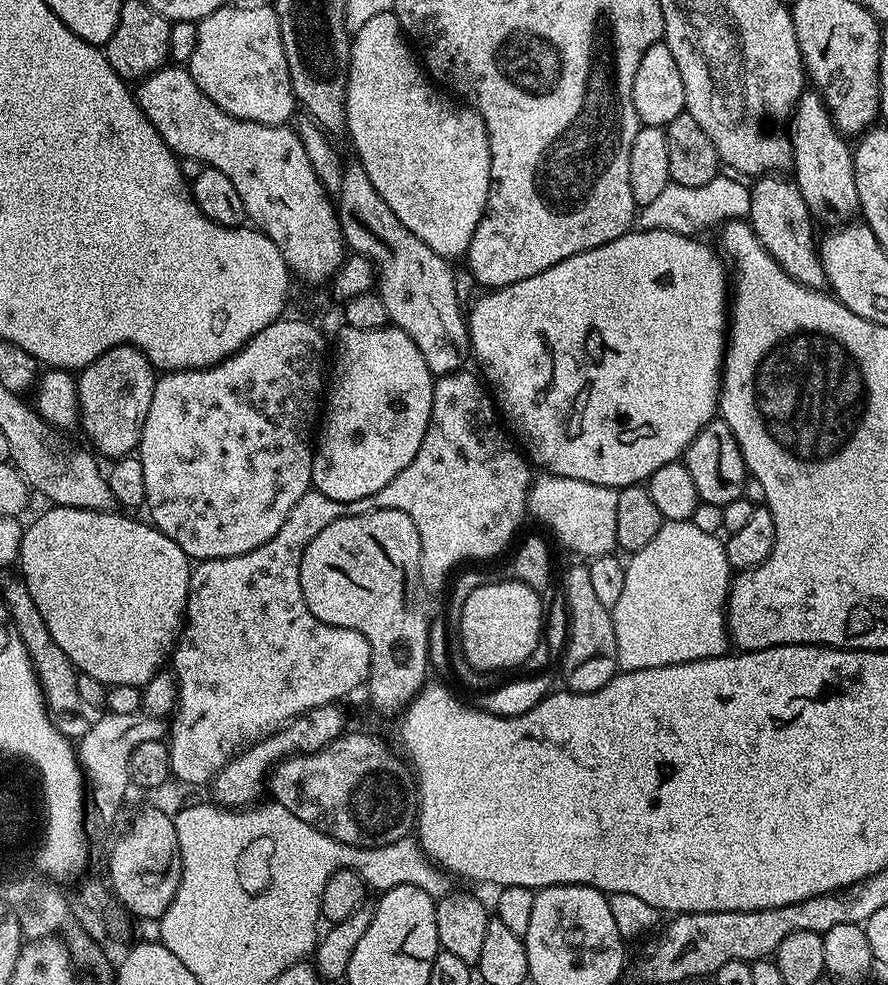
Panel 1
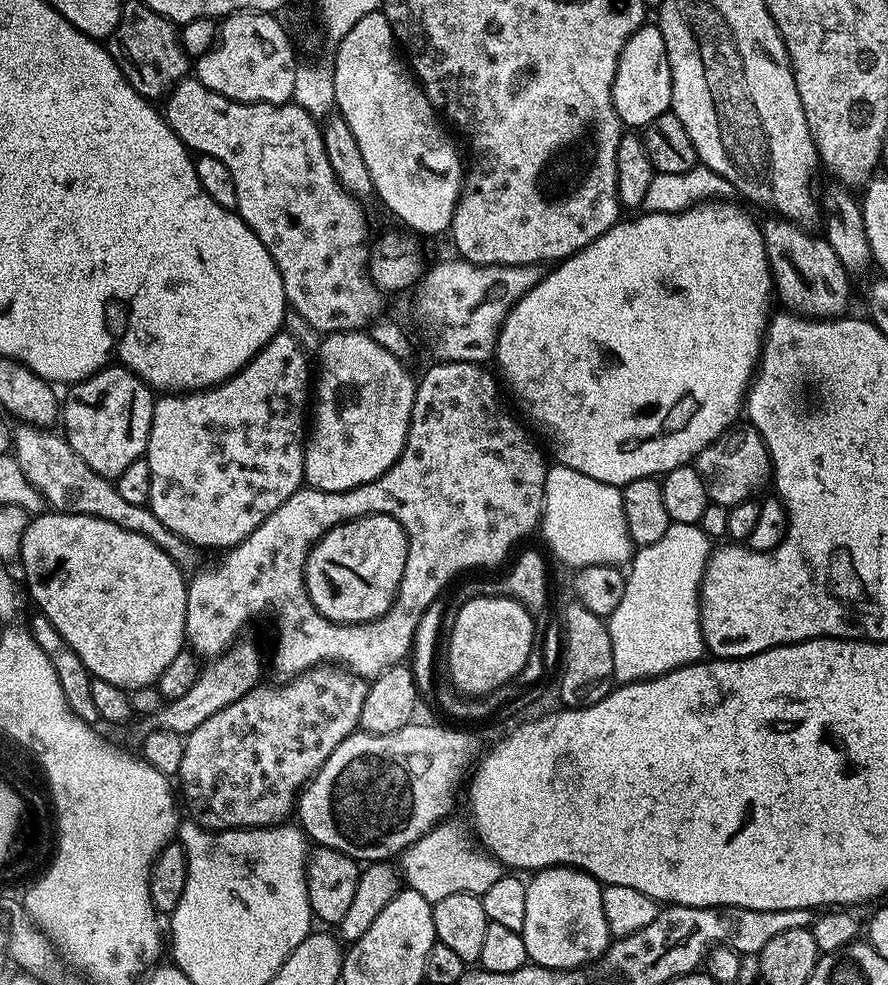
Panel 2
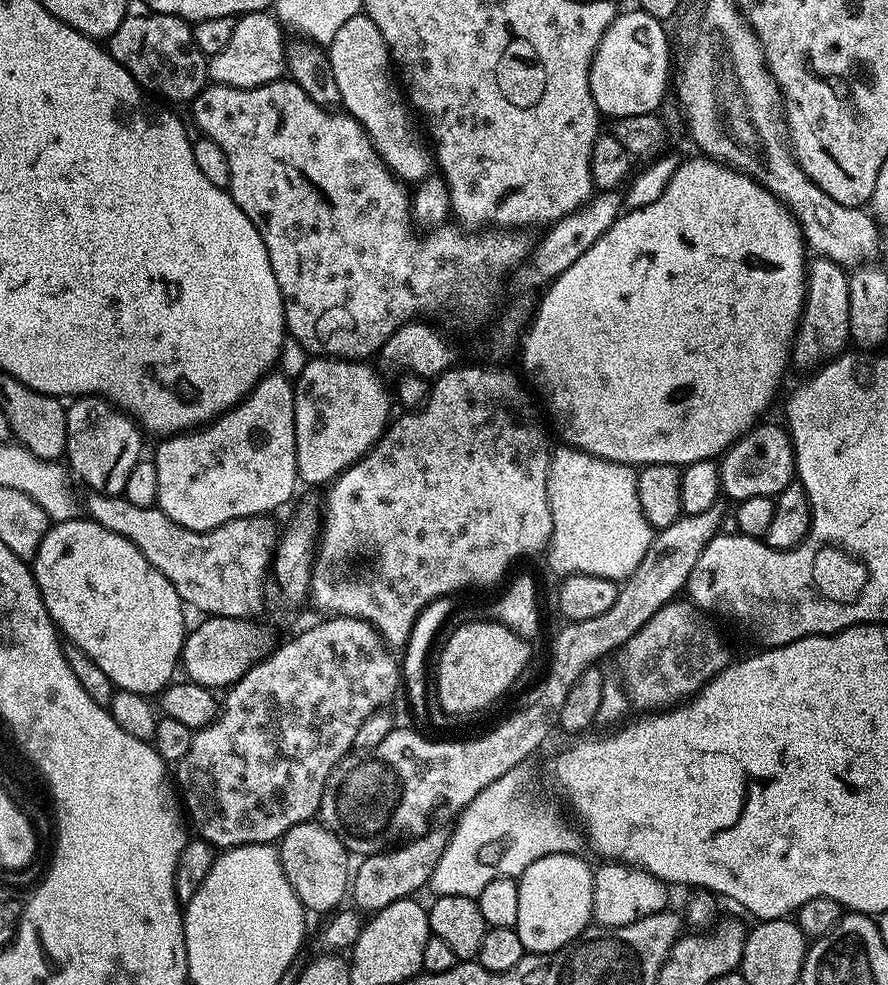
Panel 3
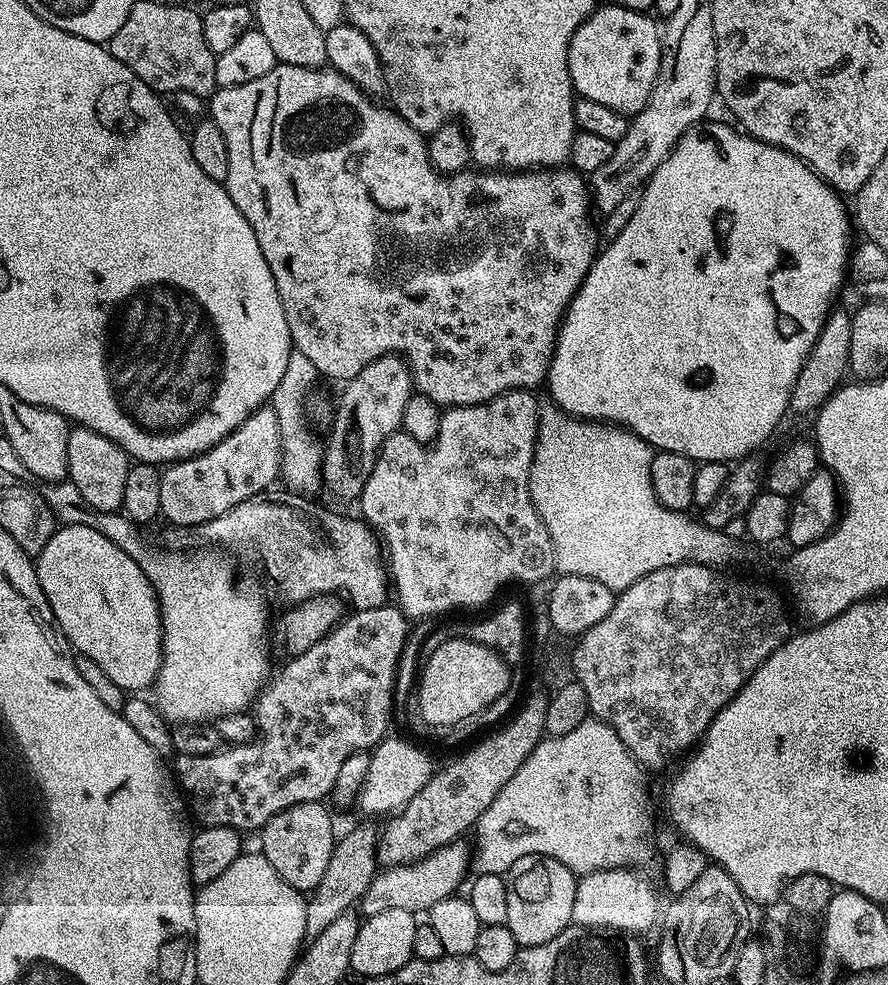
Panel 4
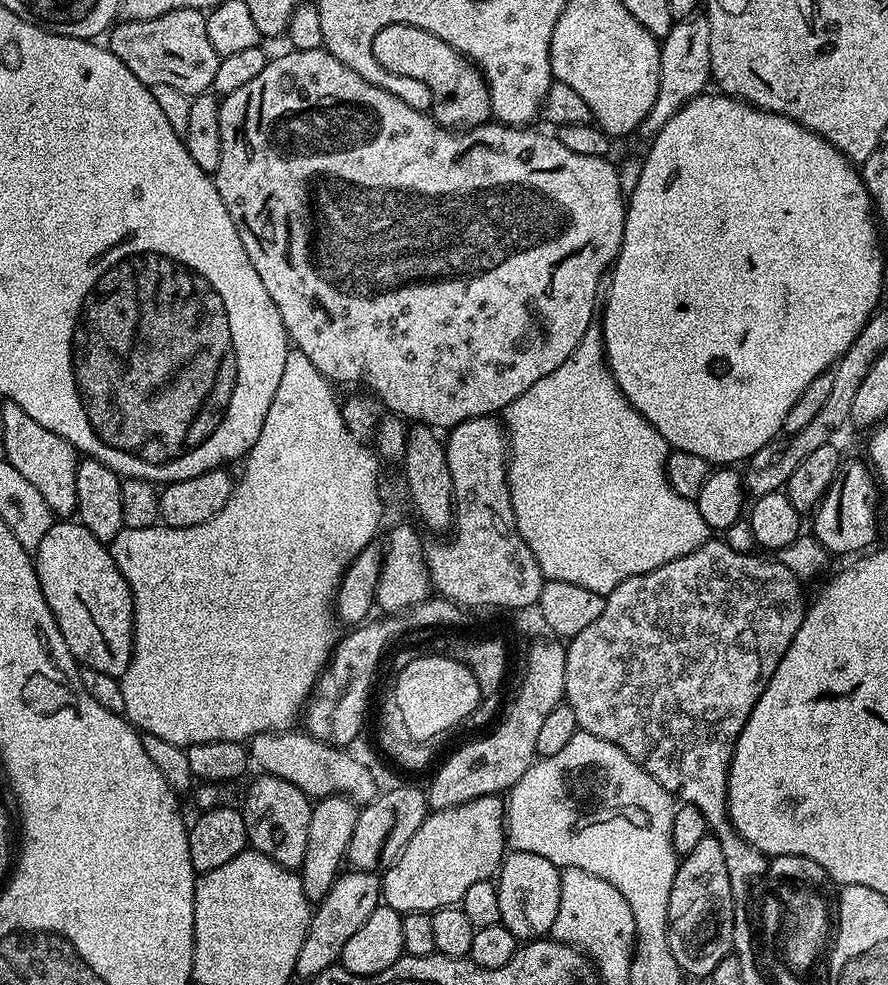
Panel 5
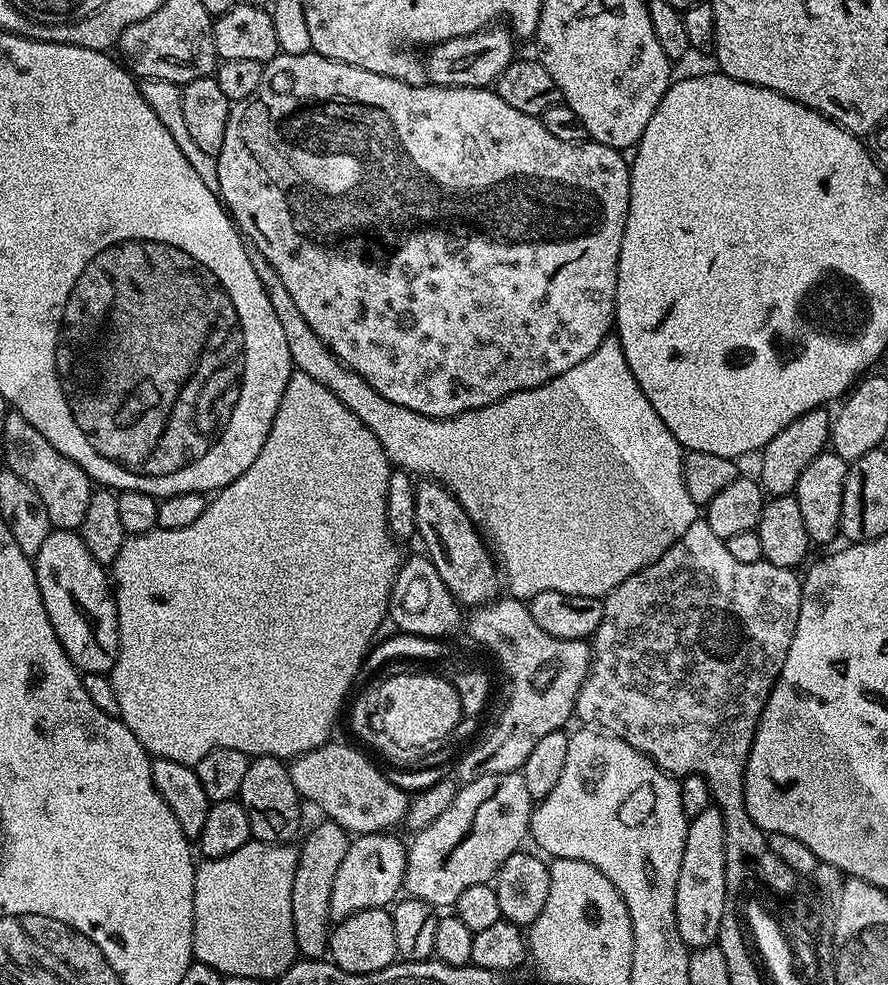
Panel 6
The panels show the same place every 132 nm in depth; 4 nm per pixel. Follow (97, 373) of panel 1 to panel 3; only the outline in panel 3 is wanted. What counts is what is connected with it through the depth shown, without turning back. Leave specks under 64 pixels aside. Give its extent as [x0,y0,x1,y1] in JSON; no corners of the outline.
[66,394,145,496]

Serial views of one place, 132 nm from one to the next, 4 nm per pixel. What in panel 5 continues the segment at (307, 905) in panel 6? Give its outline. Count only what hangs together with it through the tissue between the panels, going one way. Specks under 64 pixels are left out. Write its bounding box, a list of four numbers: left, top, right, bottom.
[298,796,360,902]

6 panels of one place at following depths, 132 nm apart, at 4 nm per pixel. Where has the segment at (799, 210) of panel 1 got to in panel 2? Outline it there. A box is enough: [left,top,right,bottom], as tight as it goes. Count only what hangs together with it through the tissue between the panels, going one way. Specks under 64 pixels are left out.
[763,218,850,318]

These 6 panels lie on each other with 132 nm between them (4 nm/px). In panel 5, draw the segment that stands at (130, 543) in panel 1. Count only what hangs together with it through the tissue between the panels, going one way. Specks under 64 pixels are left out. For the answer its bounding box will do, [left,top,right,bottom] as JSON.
[34,522,132,677]

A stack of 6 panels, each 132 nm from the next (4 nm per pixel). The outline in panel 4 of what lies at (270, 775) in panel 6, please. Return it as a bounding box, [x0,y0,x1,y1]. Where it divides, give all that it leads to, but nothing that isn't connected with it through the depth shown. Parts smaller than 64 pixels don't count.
[259,800,338,894]

